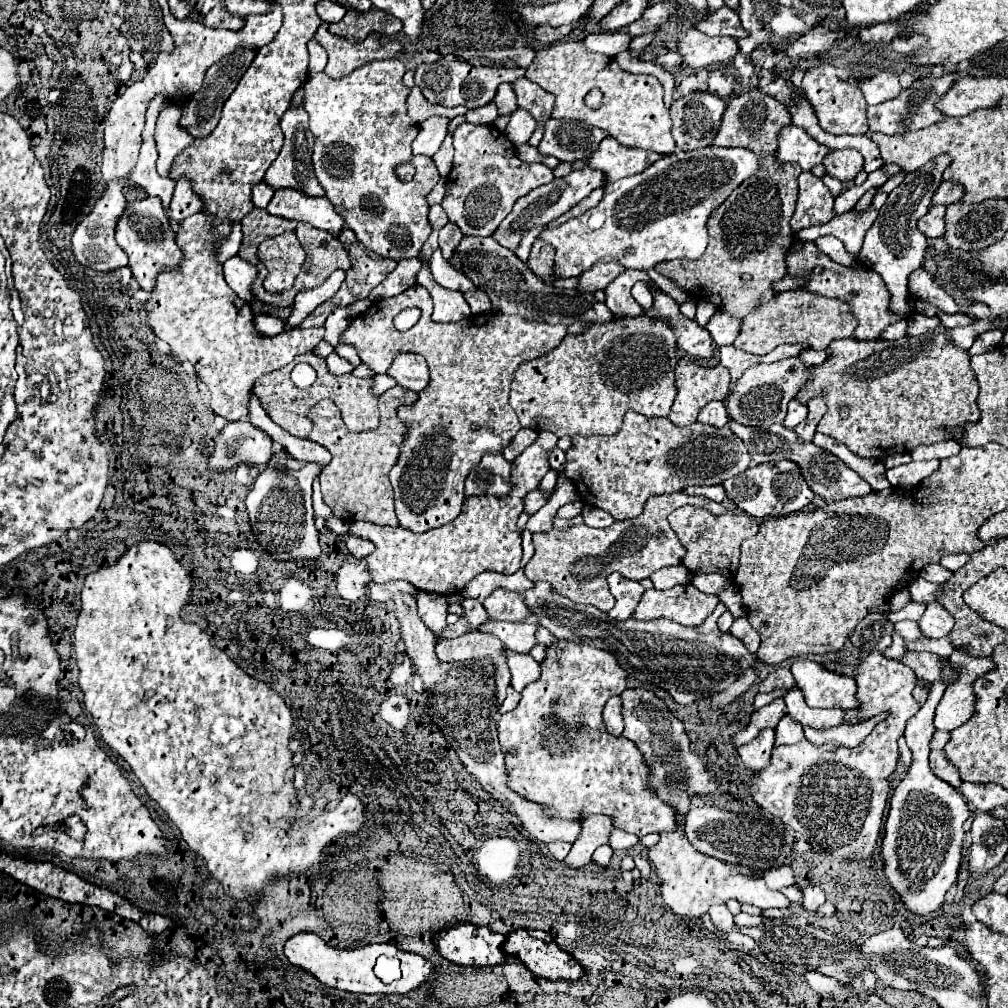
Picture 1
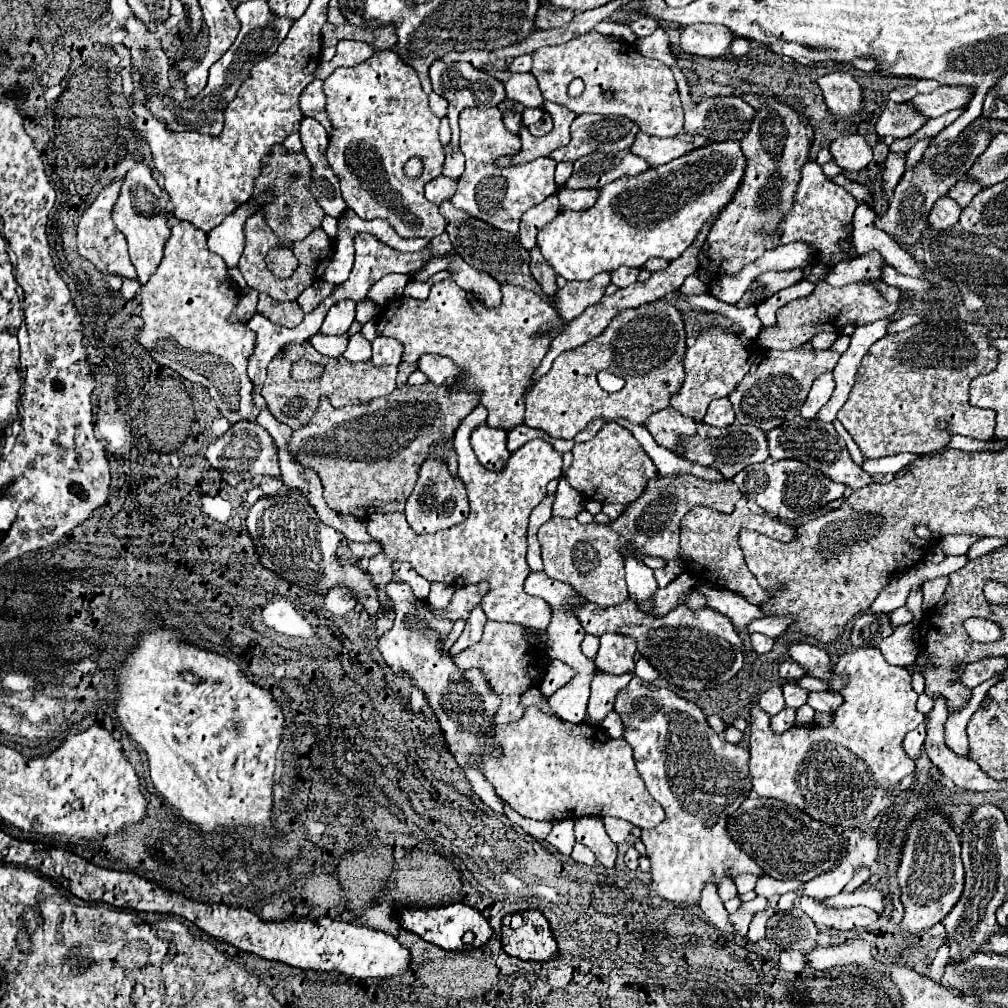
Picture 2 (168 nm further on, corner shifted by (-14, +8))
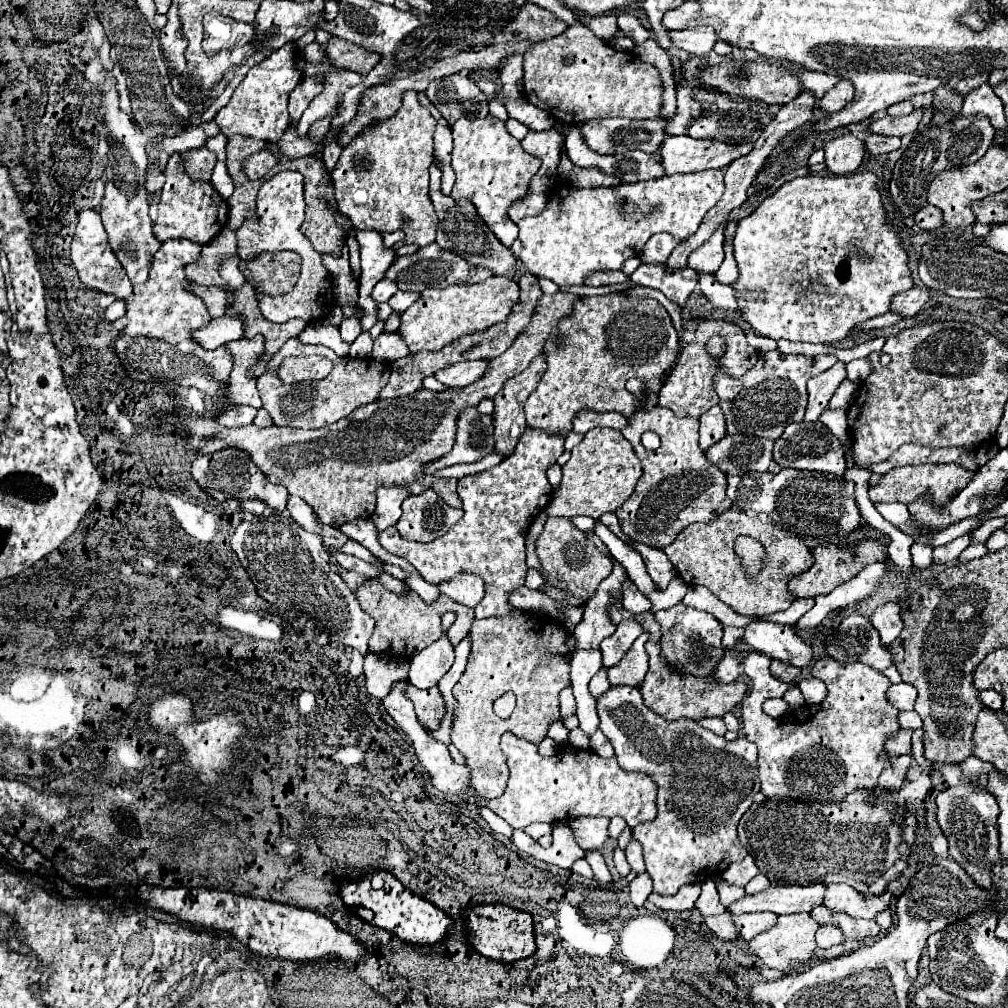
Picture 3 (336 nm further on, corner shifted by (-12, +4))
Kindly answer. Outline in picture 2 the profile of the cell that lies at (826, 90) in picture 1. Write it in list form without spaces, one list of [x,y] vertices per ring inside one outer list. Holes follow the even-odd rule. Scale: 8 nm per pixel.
[[[831,72],[821,76],[817,82],[829,112],[833,112],[835,116],[849,118],[863,108],[863,90],[851,74]]]

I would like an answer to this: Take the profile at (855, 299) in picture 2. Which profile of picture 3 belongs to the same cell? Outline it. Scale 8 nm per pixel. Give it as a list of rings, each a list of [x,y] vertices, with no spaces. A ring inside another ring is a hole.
[[[911,288],[911,290],[905,290],[897,296],[893,296],[891,300],[891,312],[897,312],[901,314],[901,318],[911,318],[915,316],[923,304],[929,300],[929,292],[927,288]]]

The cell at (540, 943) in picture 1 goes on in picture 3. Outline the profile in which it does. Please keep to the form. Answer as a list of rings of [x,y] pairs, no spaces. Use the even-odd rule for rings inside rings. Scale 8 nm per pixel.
[[[483,904],[465,910],[465,916],[469,920],[469,930],[471,930],[469,942],[479,954],[497,962],[515,962],[535,954],[537,946],[535,946],[535,930],[531,914],[513,910],[503,904]]]

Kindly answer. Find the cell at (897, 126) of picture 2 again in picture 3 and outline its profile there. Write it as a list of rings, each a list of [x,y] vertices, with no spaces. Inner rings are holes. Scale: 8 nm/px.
[[[869,134],[867,142],[865,142],[865,148],[873,156],[889,154],[889,152],[893,152],[893,150],[899,148],[899,138],[897,136],[877,136],[877,134]]]

